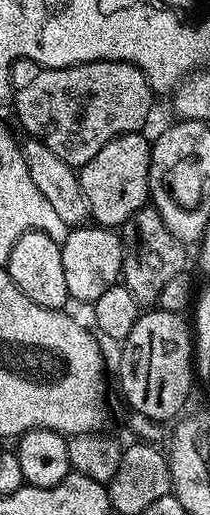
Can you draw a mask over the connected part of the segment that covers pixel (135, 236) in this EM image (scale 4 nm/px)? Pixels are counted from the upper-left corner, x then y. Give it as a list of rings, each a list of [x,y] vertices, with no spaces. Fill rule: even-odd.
[[[146,205],[132,215],[122,225],[120,236],[126,246],[121,280],[130,289],[136,303],[142,307],[151,306],[159,300],[166,282],[183,272],[185,246],[170,233],[161,215],[151,205]]]

